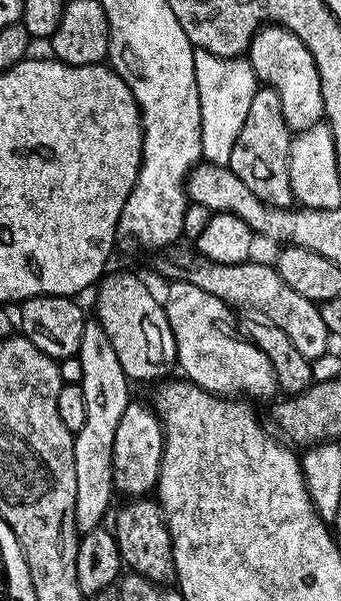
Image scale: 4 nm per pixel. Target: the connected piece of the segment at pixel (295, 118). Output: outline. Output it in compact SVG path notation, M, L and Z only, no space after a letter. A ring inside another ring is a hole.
M276 25L262 26L249 43L247 58L258 80L279 93L279 101L283 101L283 117L290 132L306 131L325 119L323 85L319 81L315 57L311 57L307 45L303 45L295 33Z

